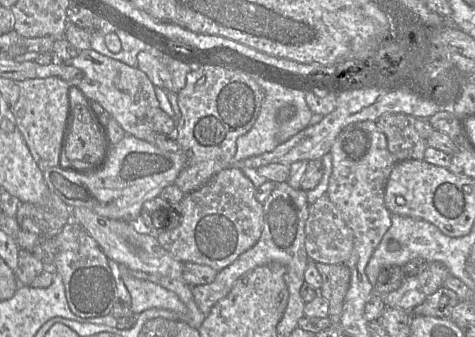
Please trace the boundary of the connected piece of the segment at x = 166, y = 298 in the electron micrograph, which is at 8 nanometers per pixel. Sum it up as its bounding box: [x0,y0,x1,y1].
[119,265,187,316]

